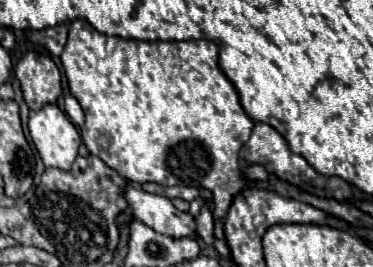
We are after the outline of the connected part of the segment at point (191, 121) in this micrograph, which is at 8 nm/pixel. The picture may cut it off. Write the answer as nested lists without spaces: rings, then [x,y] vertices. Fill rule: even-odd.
[[[76,19],[70,25],[68,41],[66,41],[64,51],[60,55],[60,61],[62,61],[64,73],[68,77],[70,93],[78,99],[78,103],[84,109],[84,115],[86,115],[86,123],[80,129],[80,133],[82,133],[82,141],[86,143],[90,154],[100,157],[110,169],[114,169],[124,179],[136,181],[140,185],[142,183],[148,183],[148,181],[154,181],[154,183],[160,183],[160,185],[184,185],[184,187],[208,189],[214,195],[214,219],[222,219],[226,215],[226,209],[230,207],[232,197],[236,193],[240,193],[244,189],[244,185],[246,185],[246,179],[244,179],[244,175],[240,171],[238,155],[240,155],[242,145],[248,141],[248,137],[252,133],[254,121],[244,113],[234,85],[220,71],[220,67],[218,67],[218,45],[214,41],[200,39],[200,41],[154,41],[154,43],[148,43],[148,41],[136,41],[136,39],[120,39],[120,37],[108,37],[104,33],[98,33],[88,21]],[[101,135],[108,135],[109,137],[109,143],[106,149],[99,145]]]

